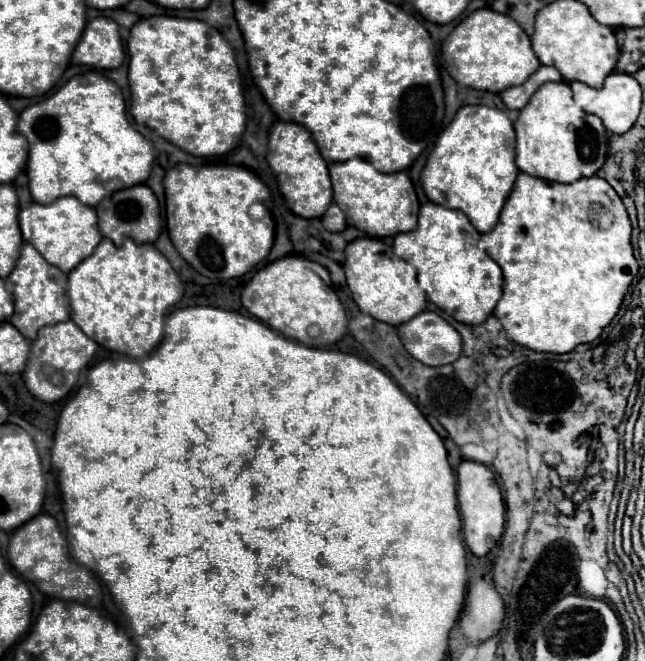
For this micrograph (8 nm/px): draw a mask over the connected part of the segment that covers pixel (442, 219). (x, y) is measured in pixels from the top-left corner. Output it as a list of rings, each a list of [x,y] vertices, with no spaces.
[[[426,202],[418,213],[418,228],[406,234],[398,234],[394,238],[394,254],[416,268],[418,286],[426,292],[426,296],[442,308],[448,316],[456,318],[462,324],[480,324],[492,312],[502,294],[502,270],[500,266],[486,254],[486,246],[482,242],[482,234],[470,224],[464,212],[444,208],[432,202]]]

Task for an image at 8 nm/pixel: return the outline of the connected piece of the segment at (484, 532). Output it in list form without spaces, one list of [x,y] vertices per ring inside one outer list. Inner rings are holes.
[[[464,460],[458,466],[458,508],[462,516],[462,536],[466,546],[474,556],[486,556],[500,540],[504,532],[504,516],[506,516],[506,506],[500,494],[500,488],[496,484],[494,472],[472,460]]]

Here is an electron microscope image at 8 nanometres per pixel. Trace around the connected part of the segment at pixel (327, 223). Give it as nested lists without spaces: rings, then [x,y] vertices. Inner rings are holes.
[[[330,204],[330,208],[322,216],[322,224],[328,232],[342,232],[346,228],[346,216],[336,204]]]

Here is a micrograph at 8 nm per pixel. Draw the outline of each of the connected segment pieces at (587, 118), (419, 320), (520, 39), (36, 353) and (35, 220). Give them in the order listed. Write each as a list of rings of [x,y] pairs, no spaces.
[[[546,82],[544,86],[540,86],[540,90],[536,90],[532,100],[520,110],[514,128],[516,128],[516,166],[530,176],[572,184],[580,178],[594,176],[606,160],[606,148],[608,148],[606,128],[602,126],[598,116],[586,114],[580,108],[576,108],[572,100],[572,90],[566,82]]]
[[[430,310],[400,324],[398,336],[404,348],[426,366],[452,364],[462,350],[462,338],[456,328]]]
[[[480,8],[466,16],[442,44],[442,56],[448,74],[462,86],[486,92],[502,92],[510,86],[524,84],[540,66],[528,34],[514,18],[496,14],[490,8]]]
[[[72,320],[44,326],[38,332],[38,338],[32,342],[30,358],[26,362],[26,370],[24,370],[26,388],[38,400],[44,400],[44,402],[62,400],[74,388],[80,372],[91,363],[97,348],[98,344],[94,340],[90,340]]]
[[[74,196],[56,198],[48,204],[40,204],[32,198],[30,206],[20,212],[20,230],[28,244],[32,244],[52,266],[60,268],[66,274],[76,268],[84,258],[88,258],[102,240],[96,210],[84,206]]]

